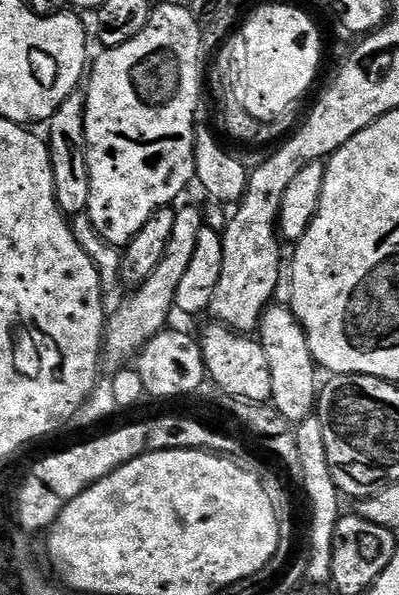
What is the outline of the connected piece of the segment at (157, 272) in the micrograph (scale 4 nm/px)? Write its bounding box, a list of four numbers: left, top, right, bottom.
[103,206,205,362]

